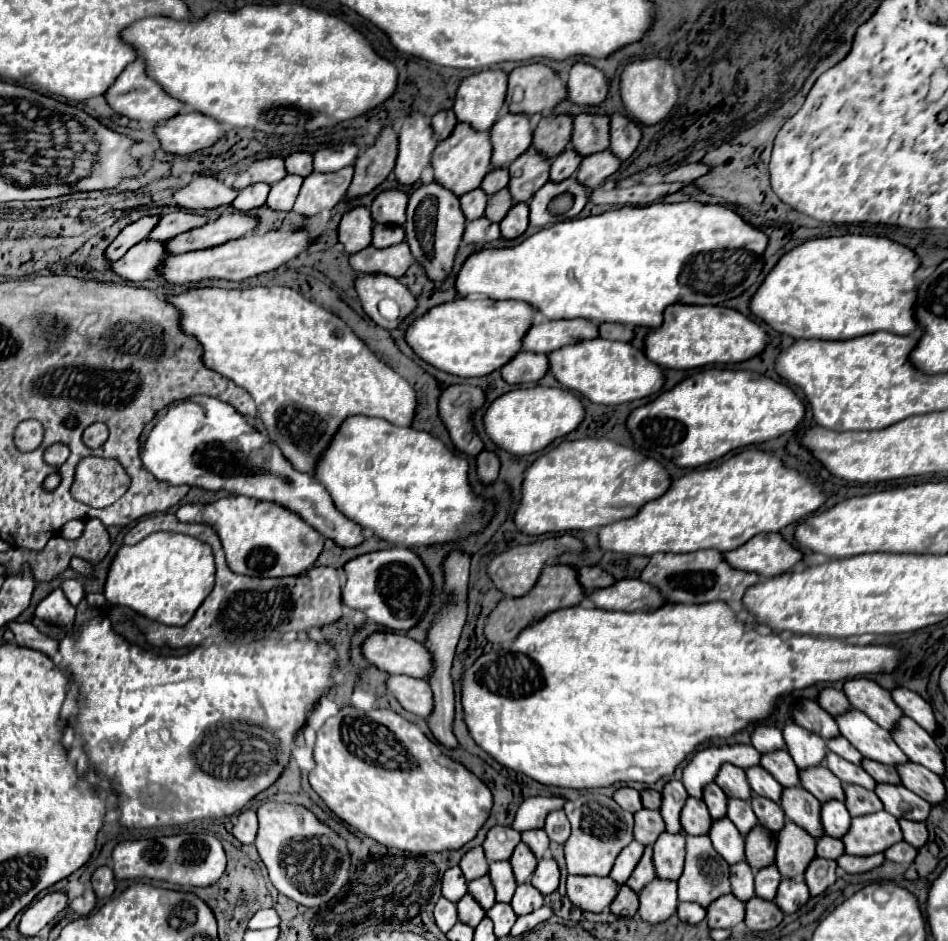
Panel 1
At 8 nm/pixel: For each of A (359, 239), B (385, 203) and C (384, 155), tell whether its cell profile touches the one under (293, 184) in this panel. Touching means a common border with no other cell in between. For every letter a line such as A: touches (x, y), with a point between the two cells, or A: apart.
A: apart
B: apart
C: apart

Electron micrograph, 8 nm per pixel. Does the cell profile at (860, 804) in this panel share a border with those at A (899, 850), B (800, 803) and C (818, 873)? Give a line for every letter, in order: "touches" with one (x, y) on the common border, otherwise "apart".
A: apart
B: apart
C: apart

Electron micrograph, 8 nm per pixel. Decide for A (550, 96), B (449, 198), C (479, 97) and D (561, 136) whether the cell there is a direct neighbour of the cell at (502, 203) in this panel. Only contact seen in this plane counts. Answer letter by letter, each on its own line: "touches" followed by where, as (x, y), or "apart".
A: apart
B: apart
C: apart
D: apart

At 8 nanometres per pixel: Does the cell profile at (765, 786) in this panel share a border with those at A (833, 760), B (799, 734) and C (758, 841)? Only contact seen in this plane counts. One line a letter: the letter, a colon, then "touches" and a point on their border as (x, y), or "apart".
A: apart
B: apart
C: apart

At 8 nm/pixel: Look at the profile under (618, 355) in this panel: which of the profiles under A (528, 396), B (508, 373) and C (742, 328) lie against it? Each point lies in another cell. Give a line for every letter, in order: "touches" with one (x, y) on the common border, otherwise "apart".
A: touches (573, 391)
B: touches (548, 362)
C: touches (651, 359)

